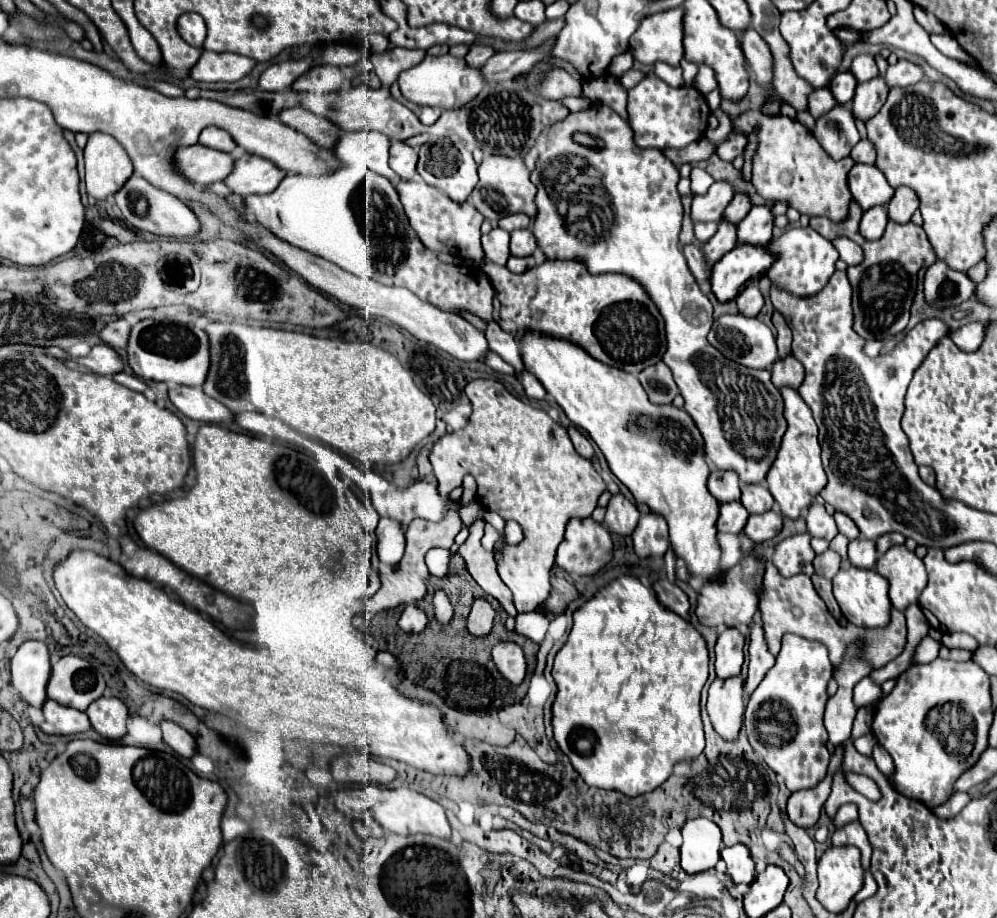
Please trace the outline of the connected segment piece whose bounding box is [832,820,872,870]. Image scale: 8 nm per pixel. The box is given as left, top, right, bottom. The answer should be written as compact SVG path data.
M858 820L854 822L848 822L840 828L836 828L834 836L832 836L832 844L834 846L844 846L844 844L852 844L856 848L860 848L862 852L862 868L868 870L870 866L870 854L872 854L872 848L870 848L870 842L866 838L866 832L862 828L862 824Z

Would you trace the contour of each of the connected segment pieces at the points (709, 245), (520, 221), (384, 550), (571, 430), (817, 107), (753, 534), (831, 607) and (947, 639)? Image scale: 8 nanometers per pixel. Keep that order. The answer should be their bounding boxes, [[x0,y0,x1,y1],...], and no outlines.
[[702,222,736,264],[498,214,530,232],[376,518,404,566],[566,426,594,458],[808,88,836,118],[744,512,782,544],[812,574,844,624],[942,632,978,650]]

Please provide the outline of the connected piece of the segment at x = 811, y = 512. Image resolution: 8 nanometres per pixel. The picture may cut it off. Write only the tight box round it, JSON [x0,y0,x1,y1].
[806,502,838,540]

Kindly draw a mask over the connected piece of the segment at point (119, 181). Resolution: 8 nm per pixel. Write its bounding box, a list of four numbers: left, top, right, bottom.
[84,134,132,200]

